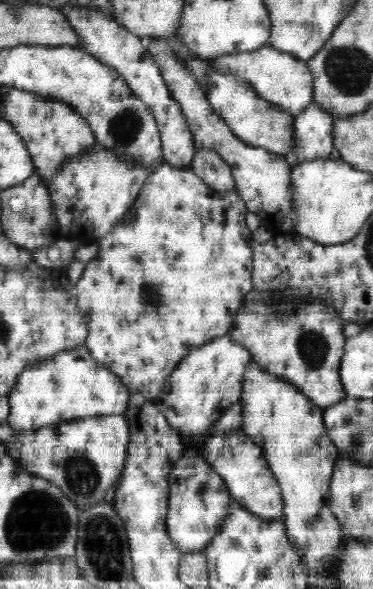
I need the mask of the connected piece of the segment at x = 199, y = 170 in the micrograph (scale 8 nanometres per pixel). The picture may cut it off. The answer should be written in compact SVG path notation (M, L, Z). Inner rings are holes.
M195 151L190 168L213 190L236 190L231 167L215 151Z

